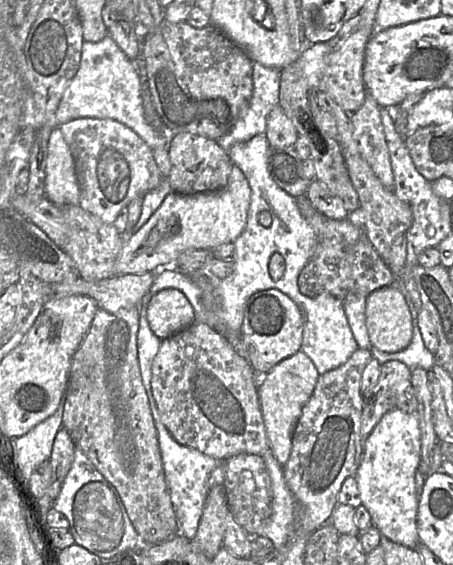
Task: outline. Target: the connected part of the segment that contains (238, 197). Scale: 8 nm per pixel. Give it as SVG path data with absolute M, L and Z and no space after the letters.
M233 166L228 184L221 190L199 194L178 194L171 192L159 208L137 232L129 234L114 263L114 276L156 272L172 267L178 256L190 249L211 250L221 244L233 243L243 232L250 206L251 188L243 172Z

